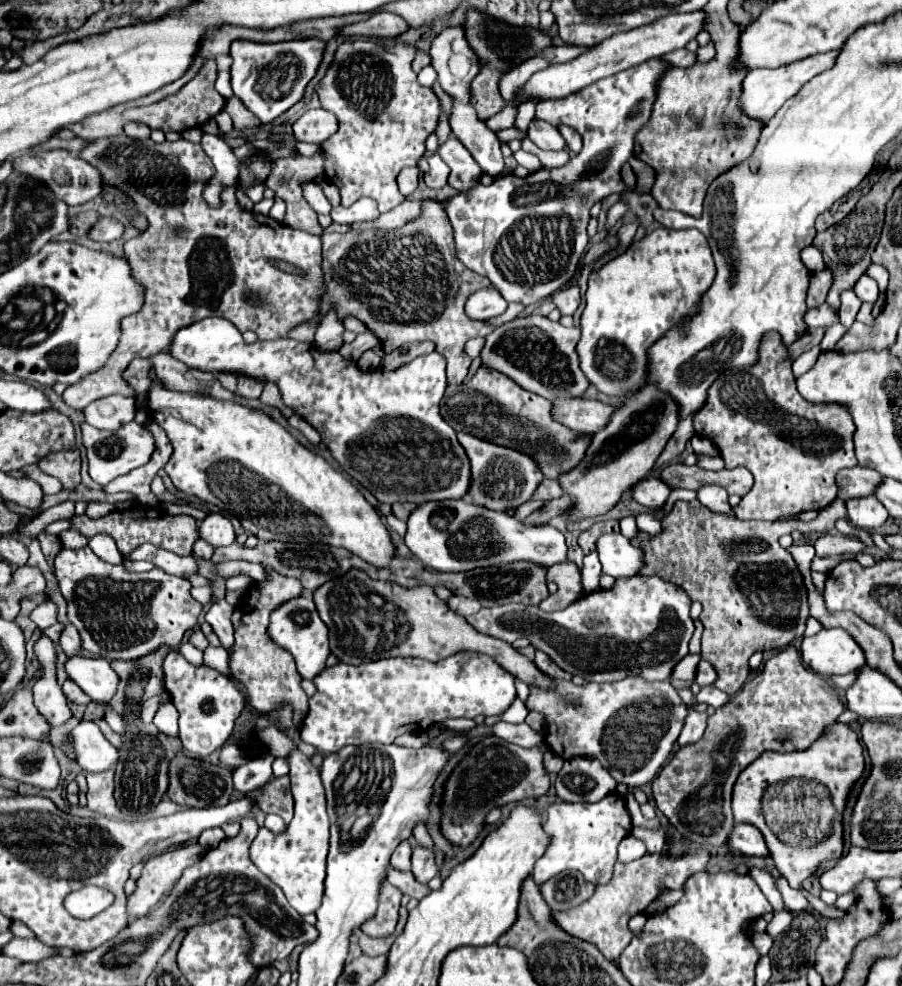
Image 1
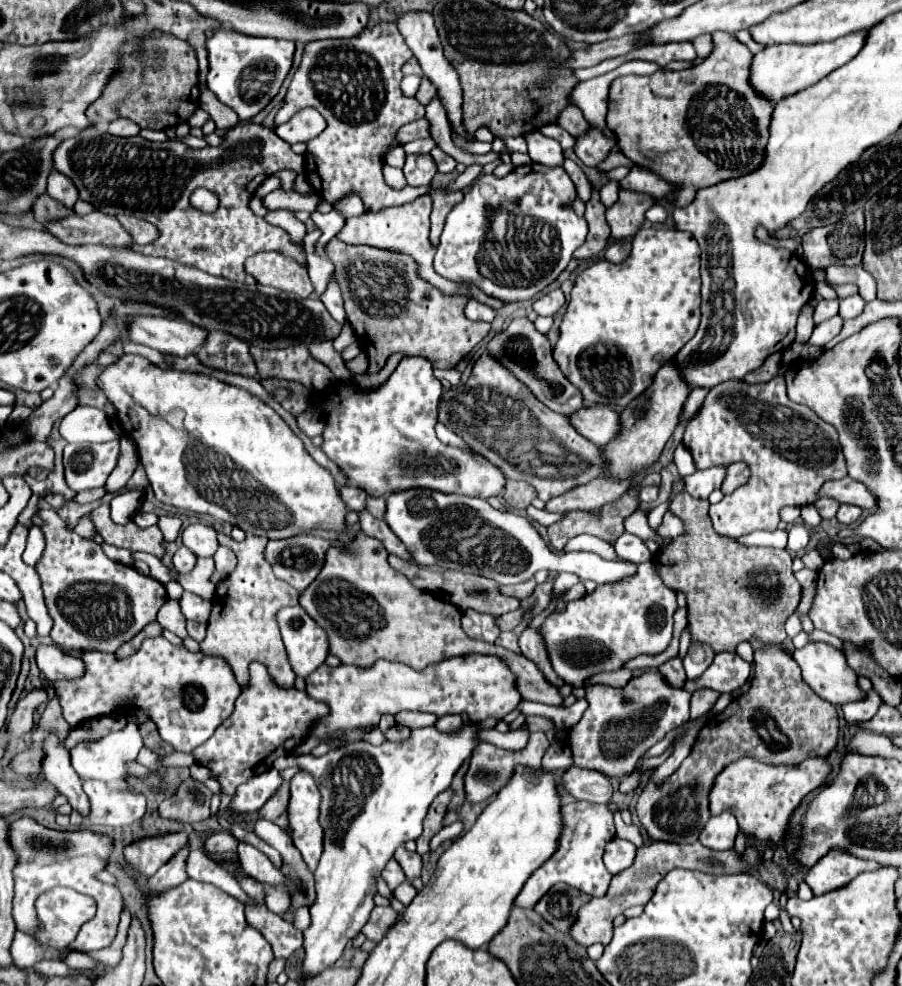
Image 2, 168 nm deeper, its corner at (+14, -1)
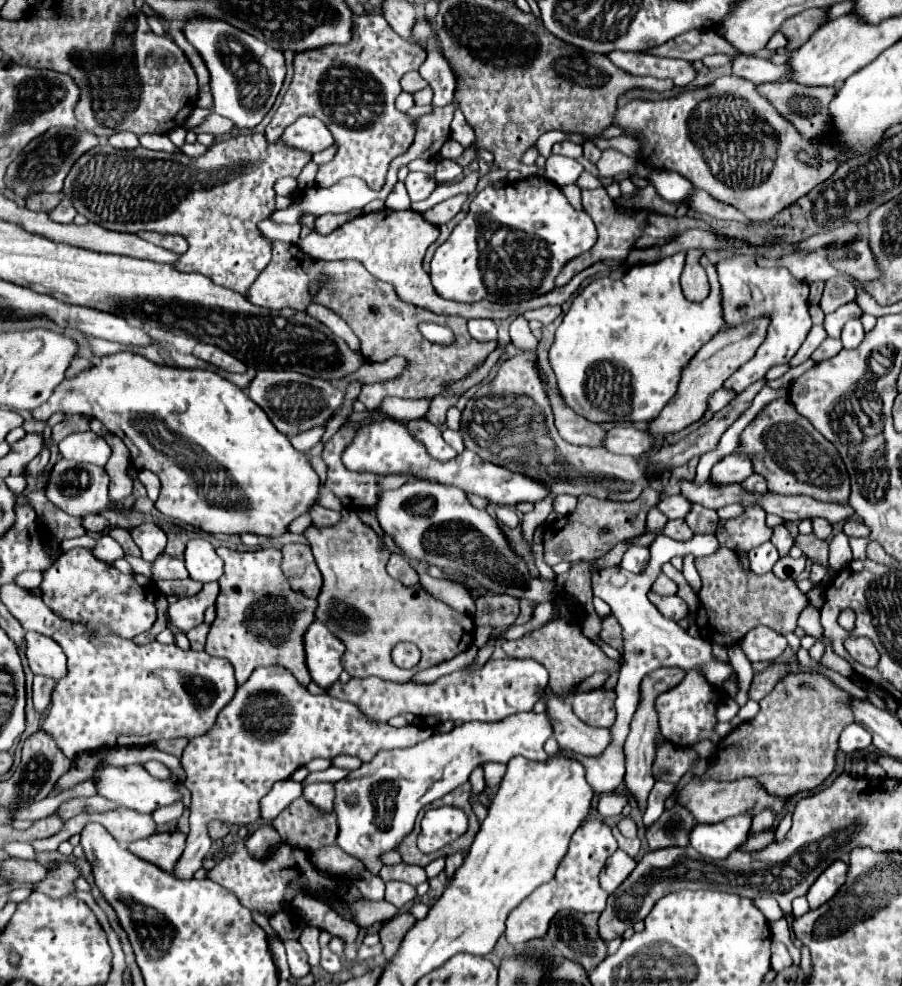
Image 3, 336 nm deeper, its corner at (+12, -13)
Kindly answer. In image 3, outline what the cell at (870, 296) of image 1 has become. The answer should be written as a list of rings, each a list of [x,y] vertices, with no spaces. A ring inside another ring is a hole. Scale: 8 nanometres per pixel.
[[[860,319],[848,321],[848,323],[844,325],[844,329],[842,329],[842,337],[840,337],[840,339],[842,339],[842,343],[844,343],[846,349],[858,347],[858,343],[864,339],[864,327],[862,327]]]

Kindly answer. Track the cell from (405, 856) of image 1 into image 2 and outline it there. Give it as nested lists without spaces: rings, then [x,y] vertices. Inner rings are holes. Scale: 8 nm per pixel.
[[[390,859],[390,861],[388,861],[388,865],[386,865],[384,871],[382,871],[382,877],[384,877],[384,881],[388,883],[390,891],[394,891],[400,883],[406,881],[406,875],[404,875],[402,867],[396,863],[396,859]]]

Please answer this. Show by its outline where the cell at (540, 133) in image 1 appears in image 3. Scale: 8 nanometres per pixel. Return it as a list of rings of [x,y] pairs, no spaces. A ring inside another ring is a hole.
[[[550,155],[546,159],[546,169],[544,169],[544,177],[552,183],[556,183],[558,187],[564,187],[564,185],[570,185],[570,183],[576,183],[578,175],[584,171],[584,167],[574,161],[574,159],[568,159],[568,157],[562,157],[562,155]]]

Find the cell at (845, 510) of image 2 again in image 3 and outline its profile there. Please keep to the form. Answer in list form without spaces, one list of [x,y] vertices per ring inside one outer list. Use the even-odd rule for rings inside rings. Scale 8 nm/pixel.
[[[856,521],[844,523],[844,533],[848,537],[862,537],[862,535],[866,535],[866,531],[868,531],[868,527],[864,523],[856,523]]]

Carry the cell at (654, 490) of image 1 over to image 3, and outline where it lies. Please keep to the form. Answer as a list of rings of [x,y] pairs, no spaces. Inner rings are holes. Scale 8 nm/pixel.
[[[674,495],[674,497],[662,497],[660,503],[656,505],[668,519],[678,519],[678,517],[686,517],[690,511],[690,501],[682,495]]]

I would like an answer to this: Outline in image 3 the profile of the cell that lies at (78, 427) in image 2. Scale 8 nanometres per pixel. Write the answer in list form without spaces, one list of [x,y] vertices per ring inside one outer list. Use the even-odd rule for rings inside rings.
[[[94,431],[70,433],[66,439],[62,439],[58,443],[58,447],[66,459],[98,463],[98,465],[106,465],[106,461],[112,455],[110,445],[100,435],[96,435]]]

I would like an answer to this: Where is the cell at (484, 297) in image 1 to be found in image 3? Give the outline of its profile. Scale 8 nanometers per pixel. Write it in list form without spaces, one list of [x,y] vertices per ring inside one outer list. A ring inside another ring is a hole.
[[[468,319],[468,331],[478,341],[496,341],[498,327],[492,319]]]

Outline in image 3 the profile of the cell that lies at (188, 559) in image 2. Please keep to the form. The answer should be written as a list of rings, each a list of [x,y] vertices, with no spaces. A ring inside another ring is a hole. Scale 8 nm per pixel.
[[[164,553],[154,561],[152,577],[154,577],[154,581],[158,581],[158,579],[188,579],[190,575],[184,567],[184,561],[174,559]]]

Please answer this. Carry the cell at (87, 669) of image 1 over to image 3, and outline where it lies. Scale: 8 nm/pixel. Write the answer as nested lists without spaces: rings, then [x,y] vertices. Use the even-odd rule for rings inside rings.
[[[32,631],[26,633],[26,659],[34,675],[44,675],[54,681],[60,681],[68,675],[66,655],[50,637]]]

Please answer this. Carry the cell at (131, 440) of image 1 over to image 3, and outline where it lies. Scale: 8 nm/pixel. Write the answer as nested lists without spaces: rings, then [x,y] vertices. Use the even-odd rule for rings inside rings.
[[[60,459],[54,465],[54,471],[50,475],[50,483],[46,487],[46,497],[60,507],[62,511],[70,513],[70,515],[90,515],[90,513],[98,513],[102,509],[114,509],[114,511],[128,511],[128,507],[132,505],[132,501],[122,501],[112,505],[108,499],[108,483],[110,477],[106,473],[104,467],[100,465],[92,465],[92,463],[78,463],[78,461],[68,461],[68,459]]]

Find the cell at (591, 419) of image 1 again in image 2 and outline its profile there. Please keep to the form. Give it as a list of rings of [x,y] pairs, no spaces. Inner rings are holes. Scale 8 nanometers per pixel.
[[[606,405],[584,407],[570,415],[570,423],[596,445],[606,445],[620,433],[620,415]]]

